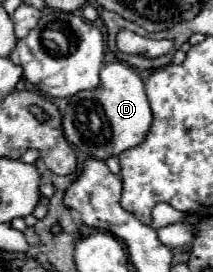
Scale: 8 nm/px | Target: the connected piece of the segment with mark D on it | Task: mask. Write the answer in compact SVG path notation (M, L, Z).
M115 61L101 67L101 83L97 89L79 91L69 99L63 115L63 135L83 153L105 161L111 155L119 155L121 151L143 143L151 129L151 121L153 113L141 77L131 65Z

